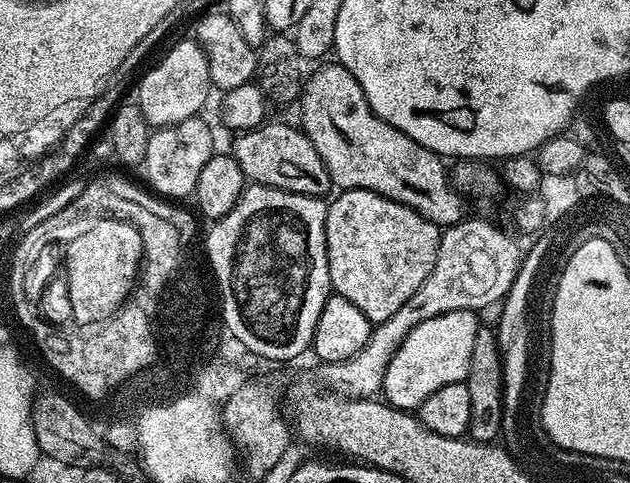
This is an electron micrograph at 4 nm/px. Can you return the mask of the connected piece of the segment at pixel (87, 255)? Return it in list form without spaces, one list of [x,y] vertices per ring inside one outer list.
[[[106,218],[96,224],[90,232],[85,232],[67,245],[67,253],[62,258],[69,284],[70,303],[77,323],[98,321],[112,317],[121,306],[129,301],[128,293],[133,293],[140,277],[141,263],[144,260],[143,240],[139,231],[130,222],[122,219]]]

